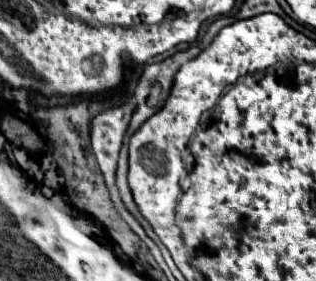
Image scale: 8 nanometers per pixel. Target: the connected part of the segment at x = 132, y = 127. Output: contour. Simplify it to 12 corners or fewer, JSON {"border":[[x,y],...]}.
{"border":[[139,105],[129,123],[129,131],[135,133],[143,121],[155,115],[159,107]]}

